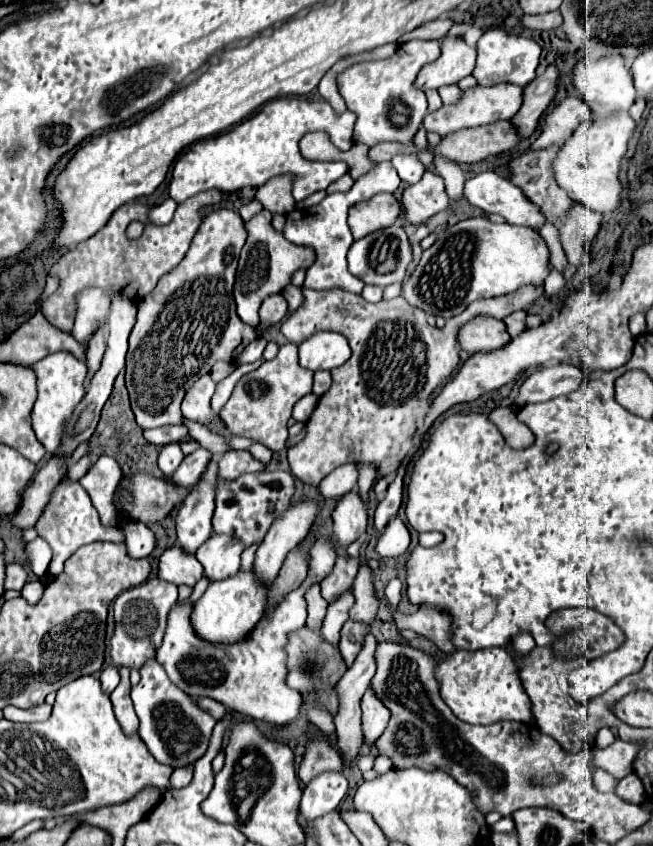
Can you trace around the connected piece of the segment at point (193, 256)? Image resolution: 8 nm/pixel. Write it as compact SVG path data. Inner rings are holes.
M231 209L211 211L201 221L201 227L193 237L185 259L173 271L163 275L157 287L139 301L137 323L129 337L125 383L131 397L131 409L141 429L181 423L179 405L185 395L185 389L189 389L203 373L209 373L215 361L233 361L235 351L239 351L243 345L257 339L261 325L253 328L241 323L233 307L235 269L237 269L237 259L239 259L241 247L245 245L245 239L247 239L247 229L239 213Z

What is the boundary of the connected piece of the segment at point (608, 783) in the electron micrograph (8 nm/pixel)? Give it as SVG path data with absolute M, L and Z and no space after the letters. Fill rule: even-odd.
M595 771L595 787L597 787L599 791L613 793L615 787L617 787L615 783L617 783L617 779L615 779L613 775L609 775L609 773L605 773L605 771Z

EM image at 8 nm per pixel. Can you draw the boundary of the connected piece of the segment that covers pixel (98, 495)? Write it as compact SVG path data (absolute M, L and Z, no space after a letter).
M99 457L97 463L79 479L83 489L89 493L93 507L99 511L99 517L105 525L117 525L115 521L115 507L113 507L113 493L123 477L121 469L117 467L115 459Z

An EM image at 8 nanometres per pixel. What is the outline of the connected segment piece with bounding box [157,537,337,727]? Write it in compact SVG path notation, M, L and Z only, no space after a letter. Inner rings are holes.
M317 537L317 541L313 543L313 549L311 549L311 573L305 579L305 583L297 591L291 591L277 605L277 609L273 613L269 613L263 621L257 623L255 631L251 631L249 637L245 637L243 641L239 641L235 645L213 645L213 643L207 643L203 639L197 639L197 635L195 635L195 631L191 627L191 611L193 611L193 607L187 607L187 605L173 607L171 613L169 613L169 621L167 621L163 643L157 649L157 661L163 665L163 669L167 671L169 679L181 691L185 691L187 695L193 695L193 697L211 697L211 699L223 703L227 709L233 709L235 713L245 715L245 717L251 717L251 719L257 719L257 721L265 721L265 723L279 725L279 727L281 725L289 725L299 715L301 695L297 695L297 691L285 687L285 671L287 671L287 667L285 667L285 651L283 651L283 647L287 643L287 633L291 633L297 627L305 625L307 603L305 603L303 593L307 591L307 587L313 581L321 581L331 571L333 563L335 563L335 557L337 555L335 555L335 549L333 549L333 541L327 539L327 537Z

